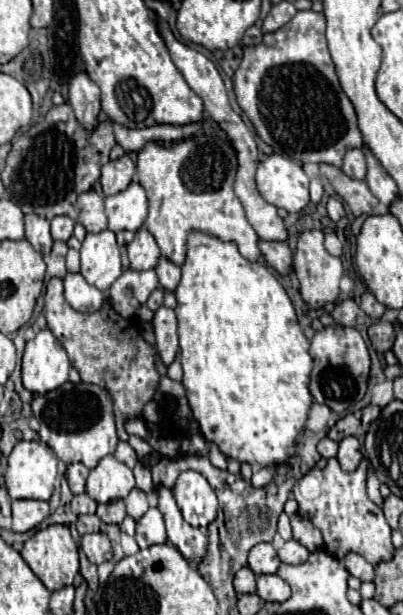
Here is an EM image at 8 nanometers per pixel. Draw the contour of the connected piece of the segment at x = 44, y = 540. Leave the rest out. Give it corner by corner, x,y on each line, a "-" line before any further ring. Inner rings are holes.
50,525
46,529
36,531
20,551
24,561
30,565
30,569
36,573
36,577
46,585
48,591
56,591
60,587
72,585
74,575
78,573
78,545
70,535
70,529
66,525

